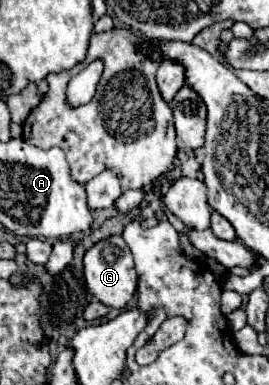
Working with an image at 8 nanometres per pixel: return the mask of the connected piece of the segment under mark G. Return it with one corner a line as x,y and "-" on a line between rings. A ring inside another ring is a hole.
110,236
94,244
90,250
84,254
84,278
86,278
86,288
92,296
96,296
102,304
110,308
124,308
128,300
136,292
136,272
134,272
134,258
124,242
122,236

